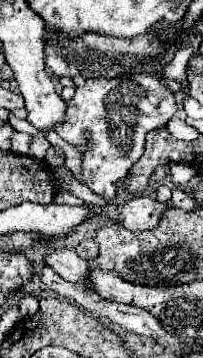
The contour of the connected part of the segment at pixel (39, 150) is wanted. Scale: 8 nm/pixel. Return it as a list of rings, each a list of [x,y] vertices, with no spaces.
[[[36,136],[30,144],[30,156],[34,156],[34,160],[42,160],[44,162],[44,156],[46,156],[46,150],[50,148],[50,142],[44,140],[42,136]]]

